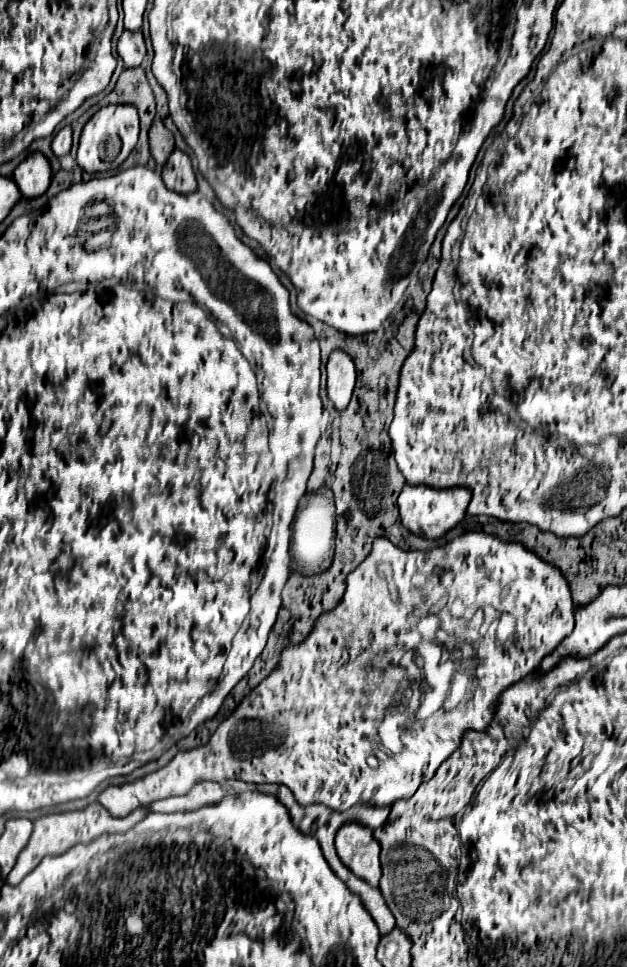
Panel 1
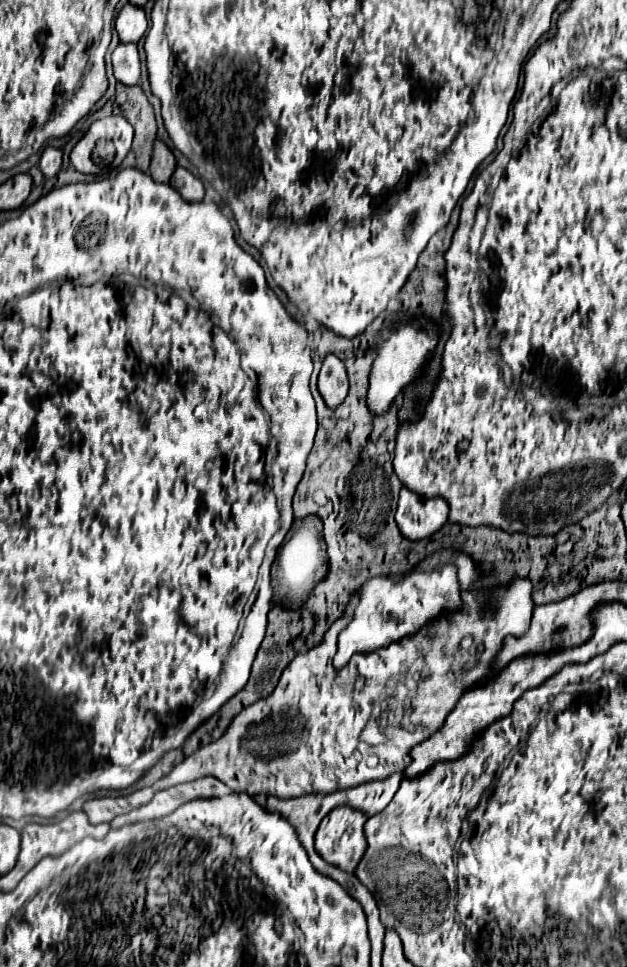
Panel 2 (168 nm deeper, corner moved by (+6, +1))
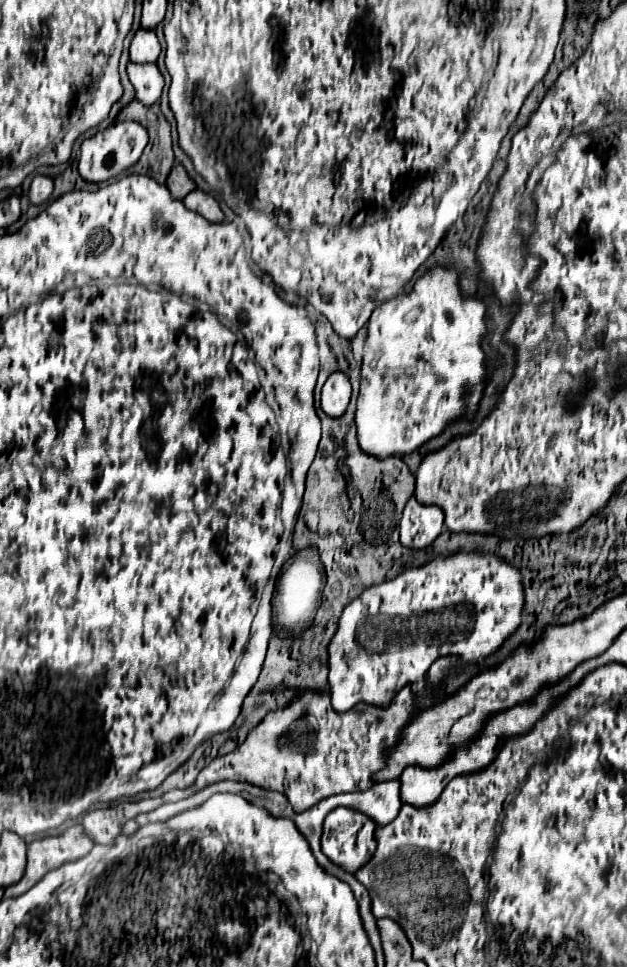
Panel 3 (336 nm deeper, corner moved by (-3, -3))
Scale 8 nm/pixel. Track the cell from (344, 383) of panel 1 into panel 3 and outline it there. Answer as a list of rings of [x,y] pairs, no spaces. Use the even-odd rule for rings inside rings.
[[[335,371],[323,385],[321,391],[321,409],[329,417],[341,417],[351,399],[351,383],[345,373]]]

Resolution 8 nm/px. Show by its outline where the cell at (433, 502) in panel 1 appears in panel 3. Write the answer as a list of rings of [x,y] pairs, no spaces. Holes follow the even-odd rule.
[[[411,497],[399,523],[399,541],[411,549],[431,545],[443,531],[443,511],[435,505],[421,505]]]

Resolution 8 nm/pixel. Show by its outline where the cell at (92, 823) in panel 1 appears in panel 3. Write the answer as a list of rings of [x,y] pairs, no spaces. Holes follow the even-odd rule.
[[[81,825],[69,827],[63,835],[37,839],[27,847],[27,867],[19,883],[5,889],[5,897],[19,897],[29,891],[45,873],[63,863],[77,861],[93,849],[93,841],[83,833]]]

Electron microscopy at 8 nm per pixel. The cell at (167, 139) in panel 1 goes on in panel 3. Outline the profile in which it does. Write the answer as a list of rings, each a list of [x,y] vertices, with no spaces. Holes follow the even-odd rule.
[[[175,165],[175,169],[169,173],[169,179],[167,179],[167,189],[171,191],[171,195],[175,199],[185,199],[187,193],[195,191],[195,183],[189,179],[187,171],[183,165]]]

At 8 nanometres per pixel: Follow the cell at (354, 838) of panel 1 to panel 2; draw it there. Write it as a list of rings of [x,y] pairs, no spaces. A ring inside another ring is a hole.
[[[338,807],[330,811],[316,835],[316,851],[324,861],[344,869],[346,873],[354,873],[360,859],[366,853],[366,837],[364,837],[366,815],[352,807]]]

